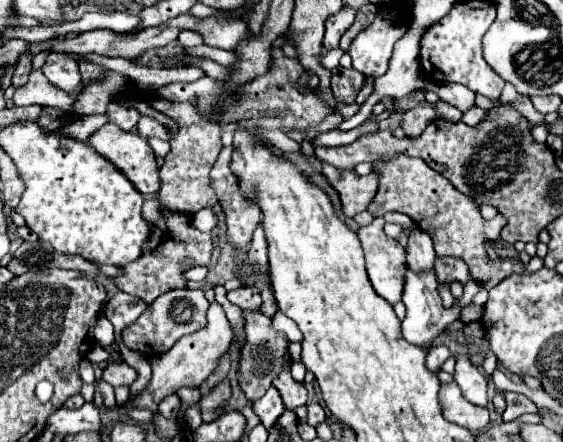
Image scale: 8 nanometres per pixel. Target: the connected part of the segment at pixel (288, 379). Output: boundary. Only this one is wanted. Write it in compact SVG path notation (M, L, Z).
M285 369L285 371L273 381L273 387L279 391L279 395L281 395L281 399L283 399L283 405L285 405L285 409L289 409L289 411L295 411L297 407L301 407L301 405L307 403L307 389L305 389L303 385L299 385L299 383L291 377L289 369Z

